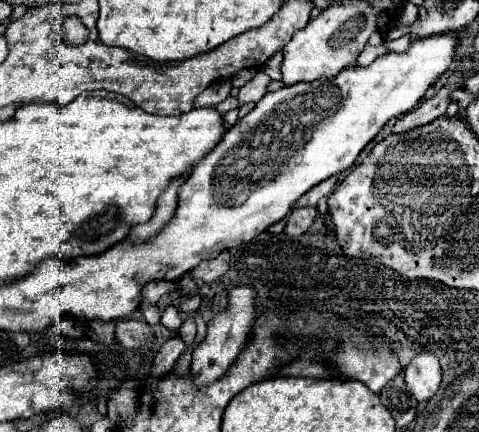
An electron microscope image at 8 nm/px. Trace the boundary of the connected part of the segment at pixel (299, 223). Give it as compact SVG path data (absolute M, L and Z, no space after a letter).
M301 207L301 209L295 209L289 219L287 219L287 225L285 225L285 233L287 235L303 235L315 221L315 215L317 215L317 209L315 207Z

